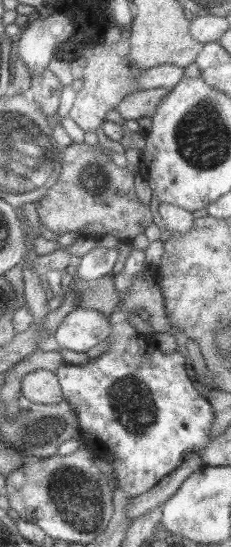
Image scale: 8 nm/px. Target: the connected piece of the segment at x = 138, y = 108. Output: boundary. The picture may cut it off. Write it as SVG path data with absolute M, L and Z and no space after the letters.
M151 88L149 90L137 90L127 94L116 105L115 111L125 121L151 118L157 110L157 104L171 92L171 89Z

